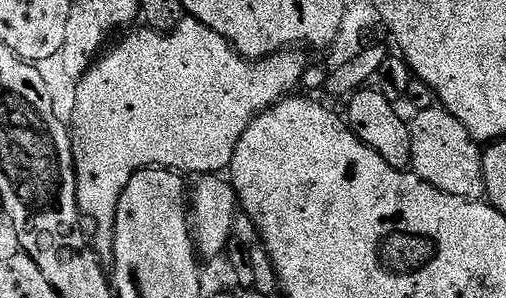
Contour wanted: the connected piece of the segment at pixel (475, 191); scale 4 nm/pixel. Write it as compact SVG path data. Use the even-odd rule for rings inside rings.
M436 105L427 111L418 112L414 116L415 120L410 120L411 128L411 165L410 170L418 175L429 185L433 185L438 191L444 191L447 195L452 195L458 199L470 199L479 201L484 198L483 190L483 157L480 144L476 143L474 137L457 121L448 111L444 111L442 106Z

